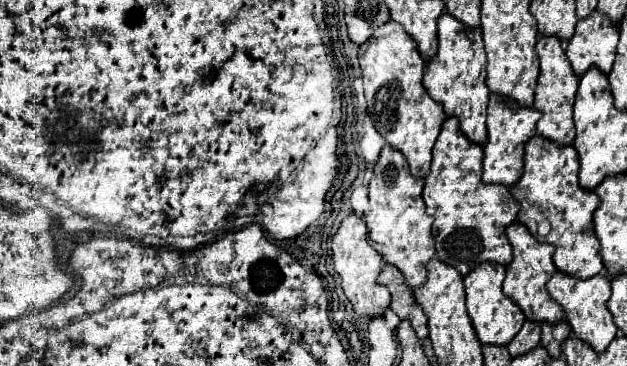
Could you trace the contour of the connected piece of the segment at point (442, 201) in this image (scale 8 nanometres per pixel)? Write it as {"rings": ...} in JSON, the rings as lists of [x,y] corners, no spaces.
{"rings":[[[449,116],[443,122],[441,134],[433,146],[433,160],[431,160],[431,172],[425,178],[423,188],[423,200],[427,214],[433,218],[433,238],[437,246],[437,258],[449,266],[455,266],[463,276],[481,262],[497,262],[507,266],[509,258],[513,254],[509,240],[505,238],[505,228],[517,220],[517,200],[513,200],[511,192],[503,184],[485,184],[481,180],[481,146],[467,140],[467,136],[459,128],[459,120],[455,116]]]}

